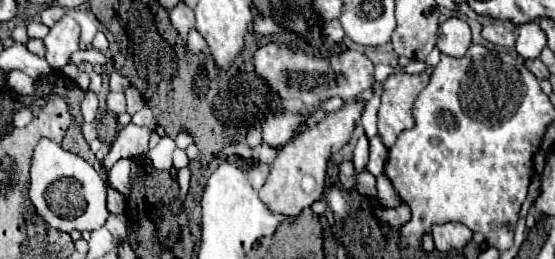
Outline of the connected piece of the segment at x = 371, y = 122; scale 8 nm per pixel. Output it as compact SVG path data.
M382 84L374 86L373 91L373 96L367 102L361 117L364 133L369 139L377 134L377 109L380 106Z

